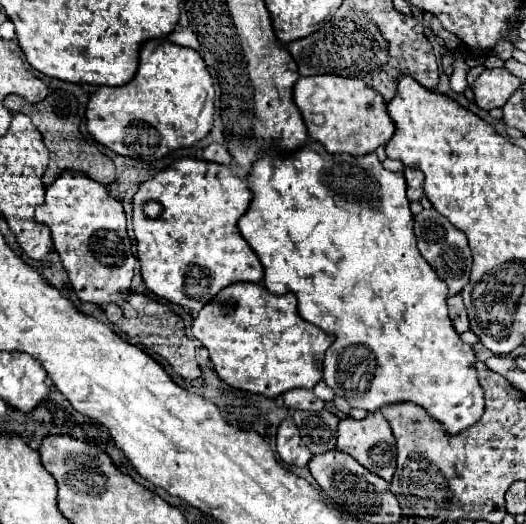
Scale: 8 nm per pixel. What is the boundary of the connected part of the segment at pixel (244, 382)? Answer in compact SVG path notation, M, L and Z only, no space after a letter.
M251 282L227 286L223 294L219 294L197 312L191 328L193 336L209 350L213 368L225 384L237 390L261 394L265 398L277 398L293 388L311 390L323 378L323 356L325 350L333 344L333 336L321 332L321 328L309 324L307 320L301 320L297 314L295 296L271 296L263 286Z

